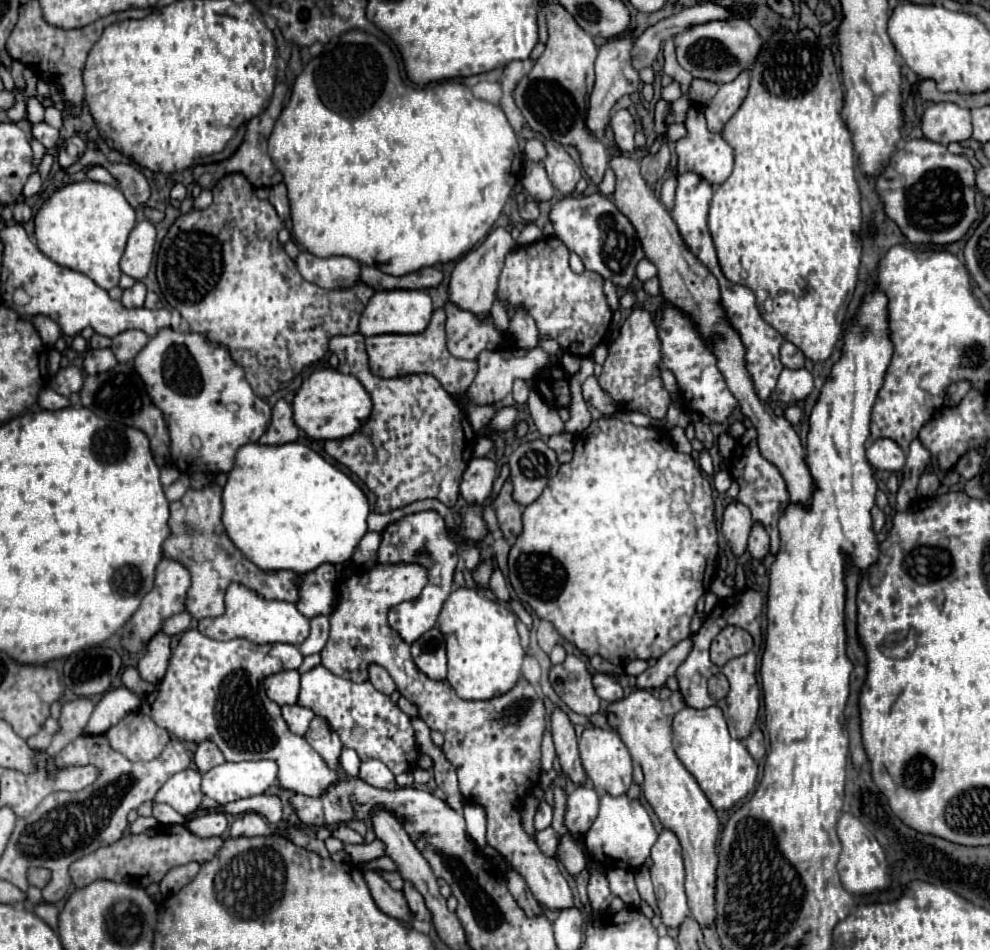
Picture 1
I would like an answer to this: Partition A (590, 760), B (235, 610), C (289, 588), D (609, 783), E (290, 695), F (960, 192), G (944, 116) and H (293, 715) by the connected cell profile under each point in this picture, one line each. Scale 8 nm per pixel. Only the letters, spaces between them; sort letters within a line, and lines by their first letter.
A D
B
C
E
F
G
H

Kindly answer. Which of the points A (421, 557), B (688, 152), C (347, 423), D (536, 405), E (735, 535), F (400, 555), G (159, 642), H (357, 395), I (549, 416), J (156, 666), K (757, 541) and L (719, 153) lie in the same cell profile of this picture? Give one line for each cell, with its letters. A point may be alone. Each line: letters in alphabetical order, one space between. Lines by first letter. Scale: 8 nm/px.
A F
B L
C H
D I
E
G J
K

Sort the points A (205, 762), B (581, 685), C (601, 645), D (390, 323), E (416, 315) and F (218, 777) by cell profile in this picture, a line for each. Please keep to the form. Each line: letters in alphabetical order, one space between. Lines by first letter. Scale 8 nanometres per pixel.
A
B
C
D E
F

